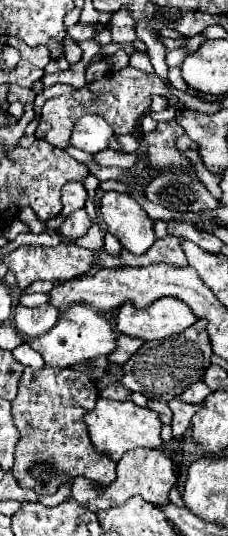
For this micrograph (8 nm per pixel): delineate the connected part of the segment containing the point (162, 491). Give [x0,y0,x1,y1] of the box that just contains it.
[70,449,176,511]

